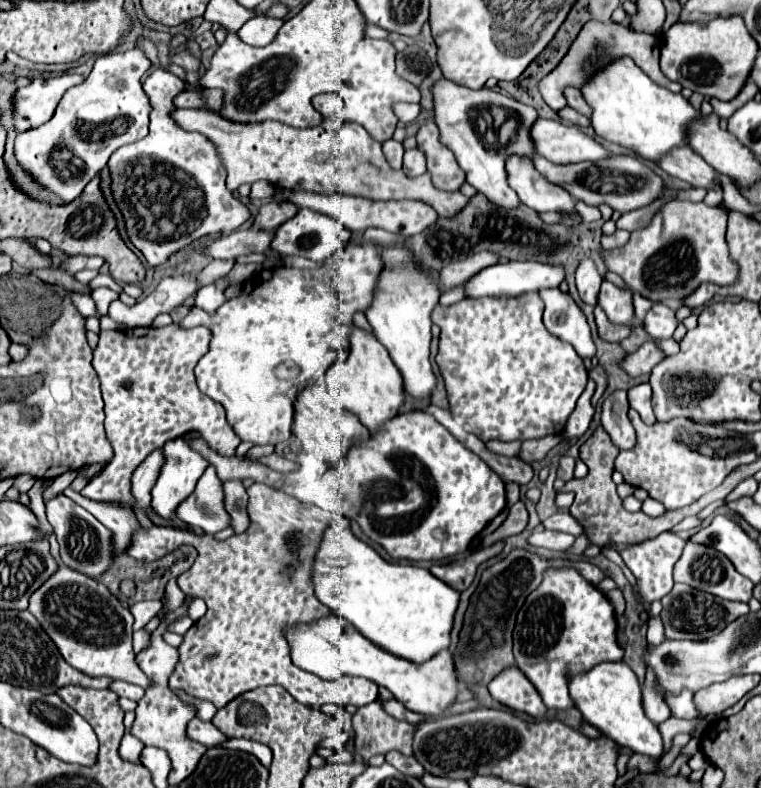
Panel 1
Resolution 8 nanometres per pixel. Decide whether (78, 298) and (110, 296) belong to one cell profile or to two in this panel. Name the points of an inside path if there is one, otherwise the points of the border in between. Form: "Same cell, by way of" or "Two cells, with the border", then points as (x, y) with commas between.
Two cells, with the border (90, 294), (93, 298), (93, 301), (95, 302), (95, 305), (97, 306), (98, 312), (102, 316)

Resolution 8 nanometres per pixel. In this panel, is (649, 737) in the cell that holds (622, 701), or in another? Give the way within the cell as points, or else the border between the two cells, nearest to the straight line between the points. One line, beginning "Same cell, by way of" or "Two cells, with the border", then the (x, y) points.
Same cell, by way of (636, 719)

